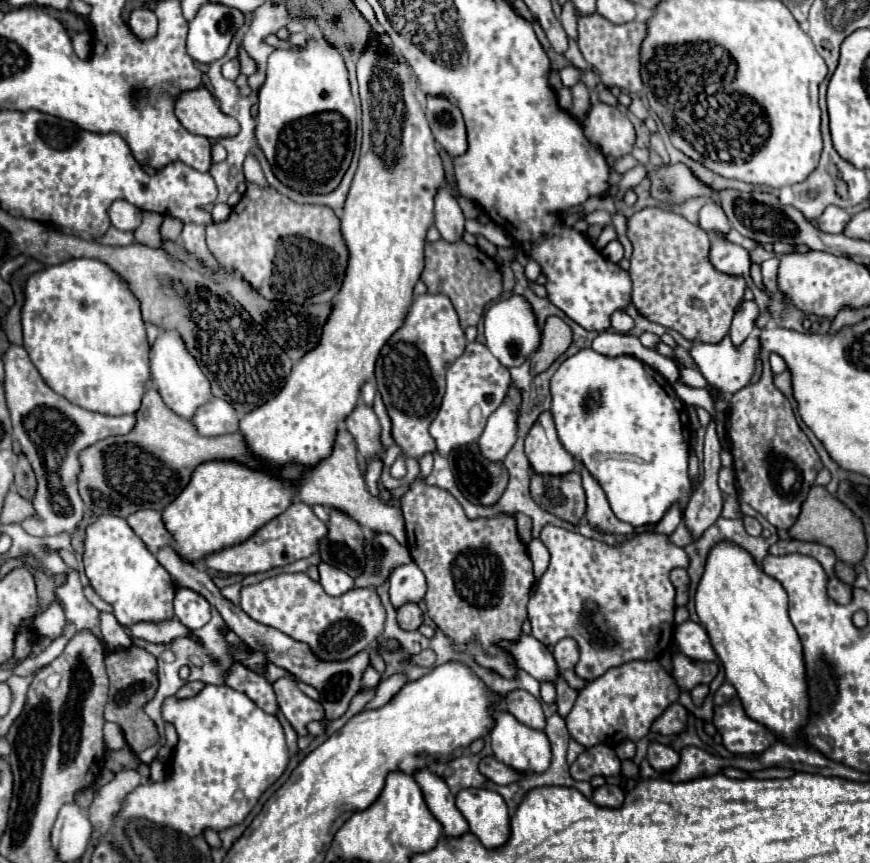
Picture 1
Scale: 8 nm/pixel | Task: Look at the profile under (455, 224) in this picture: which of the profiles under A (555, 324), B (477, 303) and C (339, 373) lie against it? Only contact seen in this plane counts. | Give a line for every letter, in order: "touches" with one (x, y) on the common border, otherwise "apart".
A: apart
B: touches (450, 241)
C: touches (433, 202)

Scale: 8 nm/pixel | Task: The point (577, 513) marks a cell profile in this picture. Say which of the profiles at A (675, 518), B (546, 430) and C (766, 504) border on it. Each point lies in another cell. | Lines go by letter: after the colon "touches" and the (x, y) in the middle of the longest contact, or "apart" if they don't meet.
A: apart
B: touches (553, 474)
C: apart

